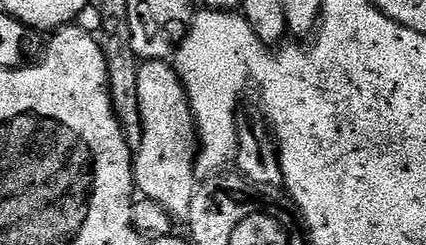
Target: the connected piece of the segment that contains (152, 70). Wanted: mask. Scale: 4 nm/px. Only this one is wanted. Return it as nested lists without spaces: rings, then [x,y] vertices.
[[[166,60],[146,61],[140,64],[138,71],[138,99],[142,143],[133,155],[138,194],[157,201],[170,213],[172,220],[186,220],[197,190],[195,160],[199,147],[198,130],[187,91],[178,72]]]

